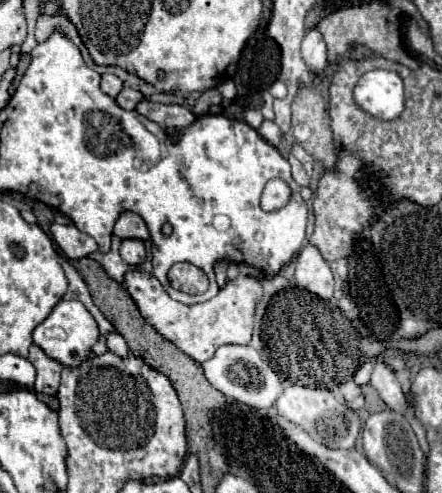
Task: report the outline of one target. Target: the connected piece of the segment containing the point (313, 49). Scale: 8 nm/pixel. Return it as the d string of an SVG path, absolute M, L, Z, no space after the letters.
M309 29L303 45L301 45L301 57L313 77L319 77L327 65L327 47L319 33L319 29Z

